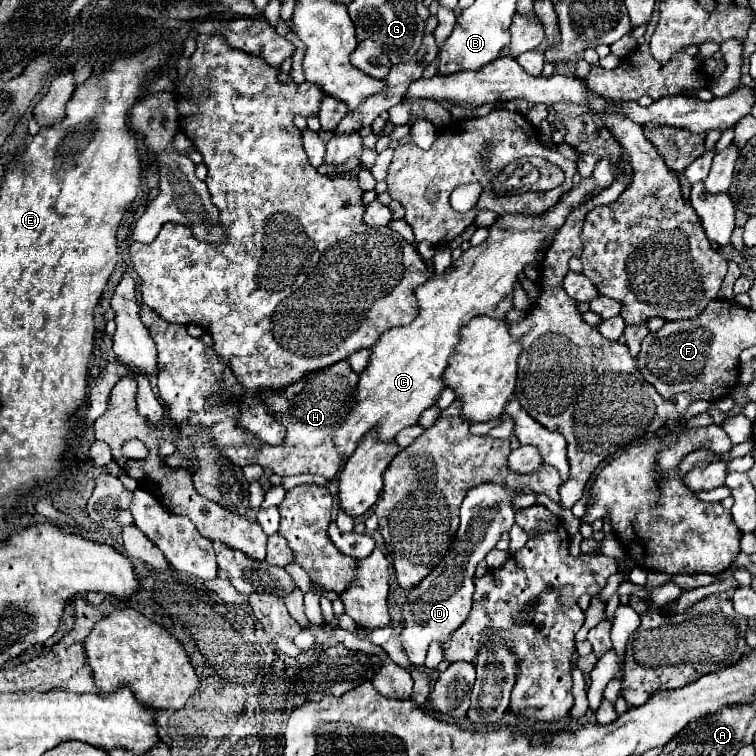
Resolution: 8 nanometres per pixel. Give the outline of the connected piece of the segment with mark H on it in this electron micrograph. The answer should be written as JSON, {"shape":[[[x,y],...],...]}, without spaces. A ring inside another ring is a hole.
{"shape":[[[140,305],[140,319],[148,327],[158,347],[160,397],[166,403],[172,421],[186,437],[196,429],[196,425],[210,429],[214,435],[214,445],[240,467],[258,463],[272,469],[280,477],[318,473],[326,479],[334,479],[338,475],[342,459],[334,449],[332,433],[348,409],[352,409],[354,389],[358,383],[358,375],[350,369],[348,361],[340,361],[332,367],[332,381],[330,369],[322,369],[306,375],[302,381],[296,381],[296,385],[286,387],[280,395],[262,393],[274,417],[278,417],[288,429],[284,445],[266,445],[236,425],[238,415],[234,409],[240,407],[238,397],[242,395],[242,387],[236,383],[236,377],[230,373],[230,369],[220,363],[214,349],[206,349],[198,337],[188,335],[184,325],[164,321],[146,305]]]}

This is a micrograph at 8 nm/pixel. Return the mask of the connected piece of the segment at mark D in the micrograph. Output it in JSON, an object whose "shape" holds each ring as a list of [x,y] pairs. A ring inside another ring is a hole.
{"shape":[[[478,485],[470,489],[462,507],[460,507],[460,529],[446,557],[416,585],[406,593],[406,601],[402,605],[402,651],[408,659],[422,667],[428,647],[432,641],[442,641],[446,635],[456,631],[462,621],[466,621],[472,609],[472,593],[474,593],[474,571],[476,565],[496,547],[502,533],[510,531],[514,525],[514,509],[510,509],[512,497],[518,493],[510,493],[510,489],[502,489],[500,485]]]}

